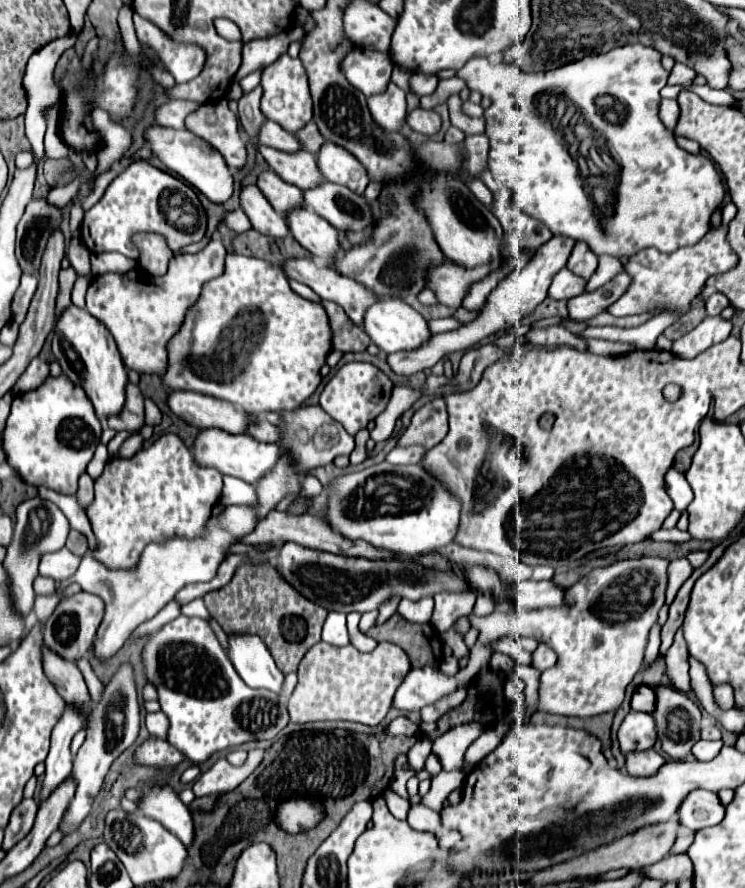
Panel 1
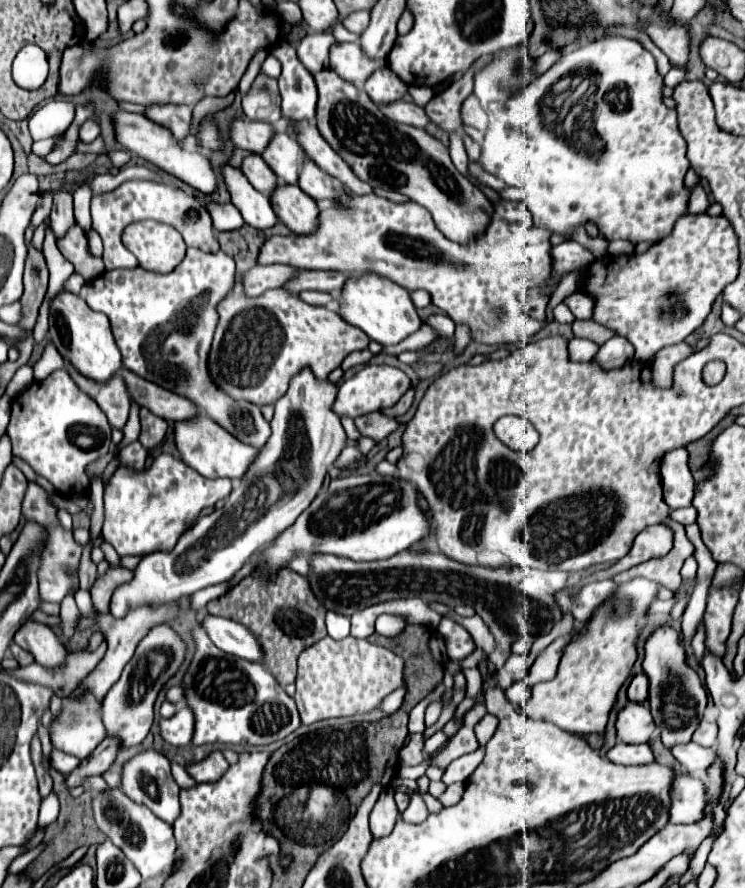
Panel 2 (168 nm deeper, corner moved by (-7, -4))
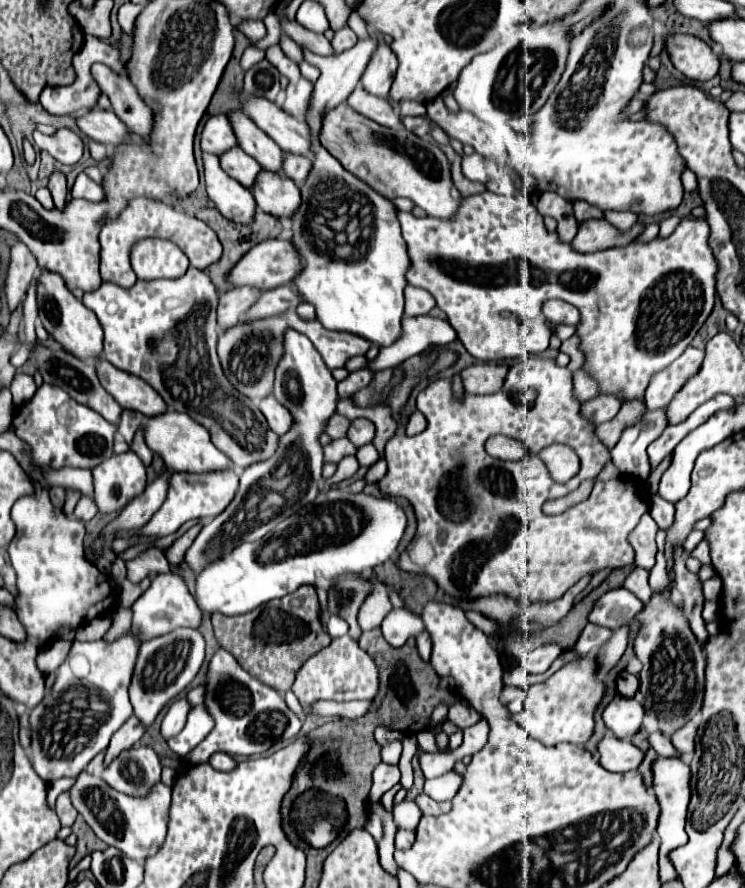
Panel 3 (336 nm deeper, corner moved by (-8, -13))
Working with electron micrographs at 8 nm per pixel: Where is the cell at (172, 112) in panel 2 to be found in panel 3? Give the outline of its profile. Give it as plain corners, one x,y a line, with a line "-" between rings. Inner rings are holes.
94,64
92,76
102,92
110,98
118,118
122,118
122,122
130,126
130,130
140,138
146,136
146,140
150,140
150,134
154,130
154,110
140,98
134,84
124,76
114,74
104,64

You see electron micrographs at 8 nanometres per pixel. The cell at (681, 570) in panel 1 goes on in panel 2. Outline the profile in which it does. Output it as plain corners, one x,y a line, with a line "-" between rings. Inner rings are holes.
670,518
665,519
662,524
669,526
673,530
674,542
671,551
661,559
649,559
649,561
637,565
637,567
631,567
629,571
617,575
613,579
615,583
623,583
623,581
629,581
633,577
647,577
649,581
653,579
653,581
661,583
663,587
667,587
671,591
679,589
679,585
683,583
679,567
683,565
685,557
689,553
693,553
693,547
689,545
683,525

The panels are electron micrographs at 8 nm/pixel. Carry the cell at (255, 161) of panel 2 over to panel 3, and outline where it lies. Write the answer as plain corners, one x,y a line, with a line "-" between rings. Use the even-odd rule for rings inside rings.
242,148
224,152
220,156
220,166
226,170
226,174
236,178
246,188
254,186
254,178
258,178
258,174
262,170
258,166
258,162
254,162
254,158
250,158

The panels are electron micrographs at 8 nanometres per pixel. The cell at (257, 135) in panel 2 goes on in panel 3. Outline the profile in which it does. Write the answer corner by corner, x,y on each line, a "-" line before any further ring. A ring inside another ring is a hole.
228,116
208,118
202,132
202,152
222,156
226,150
236,148
236,146
238,146
238,138
234,134
234,128
230,126

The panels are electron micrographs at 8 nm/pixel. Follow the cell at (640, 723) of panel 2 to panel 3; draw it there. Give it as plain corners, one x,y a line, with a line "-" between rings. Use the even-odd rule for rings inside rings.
620,698
620,700
612,700
602,714
606,728
622,740
630,740
634,738
640,728
642,728
642,720
644,720
644,708
640,702
636,702
634,698

